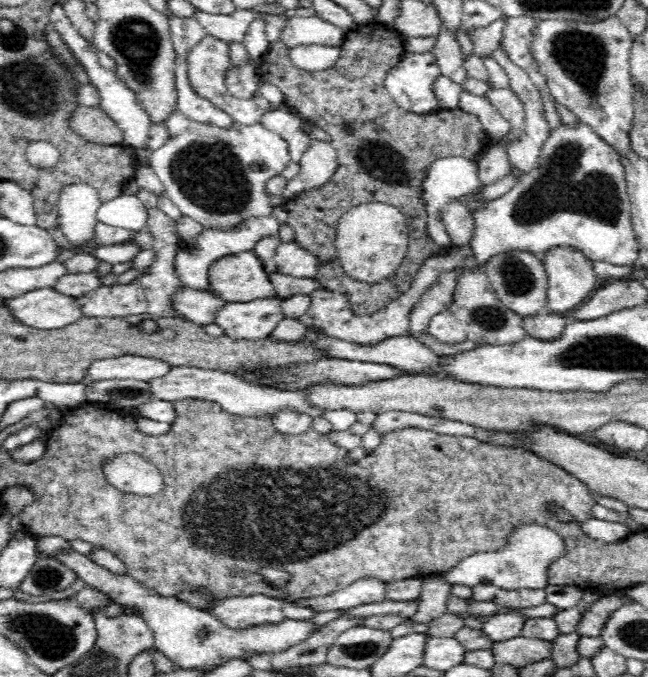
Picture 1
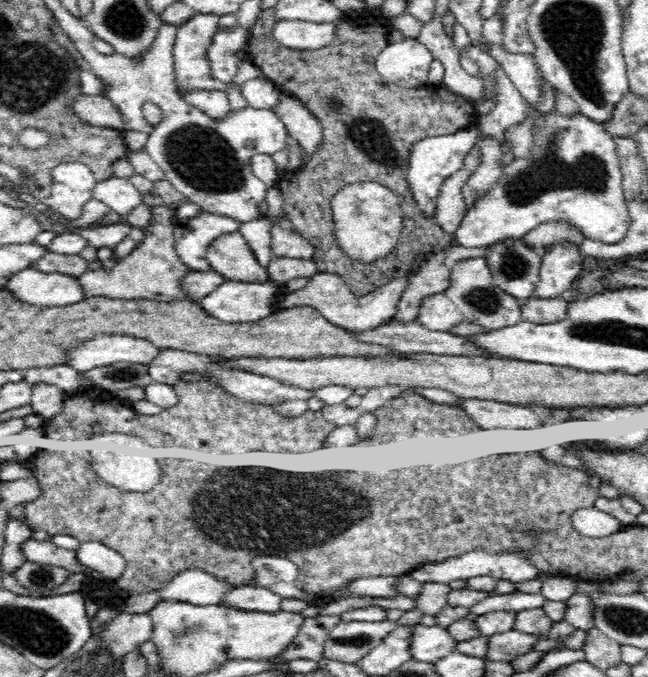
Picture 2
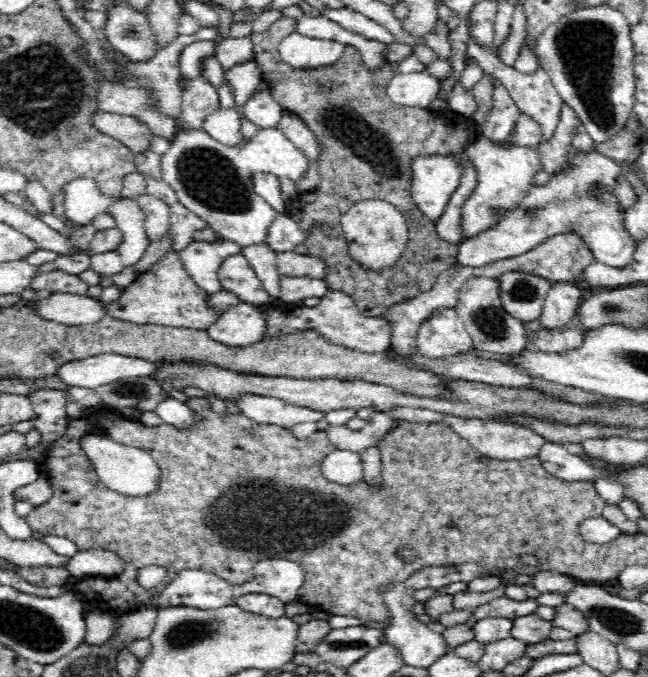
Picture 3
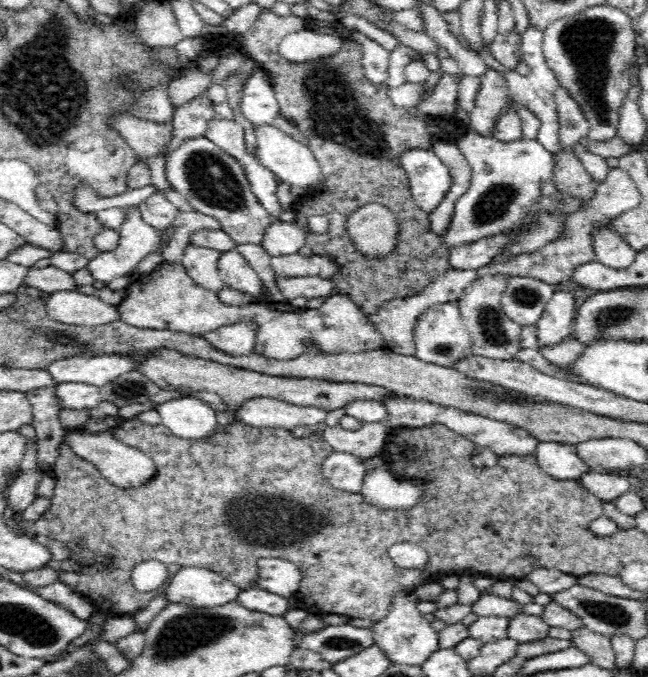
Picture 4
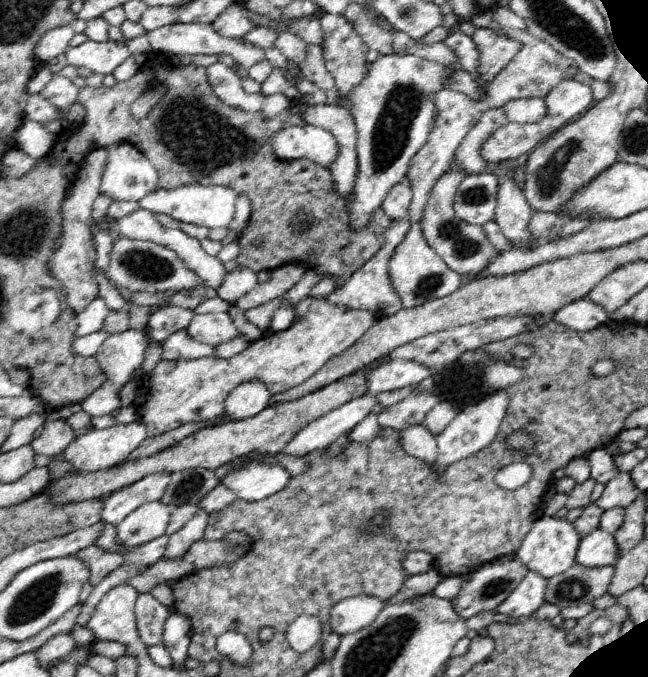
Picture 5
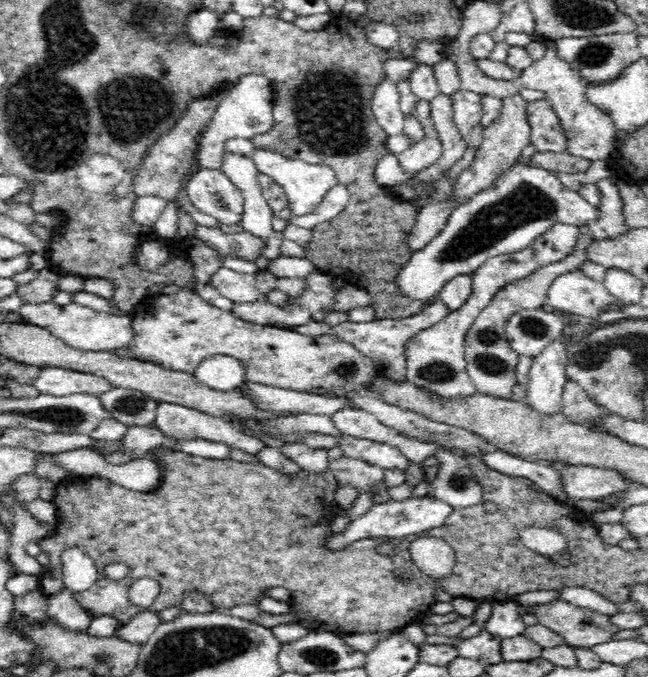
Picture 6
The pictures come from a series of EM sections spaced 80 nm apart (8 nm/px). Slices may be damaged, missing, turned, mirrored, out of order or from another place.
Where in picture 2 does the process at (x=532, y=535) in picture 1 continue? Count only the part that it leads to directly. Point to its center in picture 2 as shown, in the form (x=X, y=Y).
(x=510, y=566)

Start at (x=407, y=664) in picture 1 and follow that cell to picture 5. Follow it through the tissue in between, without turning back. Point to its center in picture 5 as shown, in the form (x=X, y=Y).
(x=527, y=598)

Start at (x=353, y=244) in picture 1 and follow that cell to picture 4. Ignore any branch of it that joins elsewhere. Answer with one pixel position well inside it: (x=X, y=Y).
(x=373, y=229)

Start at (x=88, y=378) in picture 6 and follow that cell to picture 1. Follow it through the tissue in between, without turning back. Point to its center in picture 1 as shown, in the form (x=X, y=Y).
(x=125, y=367)

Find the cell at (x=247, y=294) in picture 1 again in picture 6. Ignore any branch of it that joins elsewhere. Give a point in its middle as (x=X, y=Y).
(x=241, y=289)

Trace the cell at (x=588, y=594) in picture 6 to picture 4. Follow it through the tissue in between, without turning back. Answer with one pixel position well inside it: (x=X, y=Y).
(x=612, y=585)

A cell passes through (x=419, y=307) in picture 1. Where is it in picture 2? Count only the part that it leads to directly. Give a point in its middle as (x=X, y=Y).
(x=433, y=279)

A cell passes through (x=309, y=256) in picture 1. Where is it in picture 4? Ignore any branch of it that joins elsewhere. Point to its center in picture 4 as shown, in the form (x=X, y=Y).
(x=294, y=266)

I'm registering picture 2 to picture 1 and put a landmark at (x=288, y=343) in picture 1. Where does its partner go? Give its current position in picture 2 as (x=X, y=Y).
(x=282, y=323)

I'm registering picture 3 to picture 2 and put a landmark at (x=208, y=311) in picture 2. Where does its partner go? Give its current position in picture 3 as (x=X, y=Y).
(x=214, y=331)

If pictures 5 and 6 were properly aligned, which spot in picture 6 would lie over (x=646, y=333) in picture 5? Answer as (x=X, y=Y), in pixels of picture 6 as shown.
(x=596, y=532)

